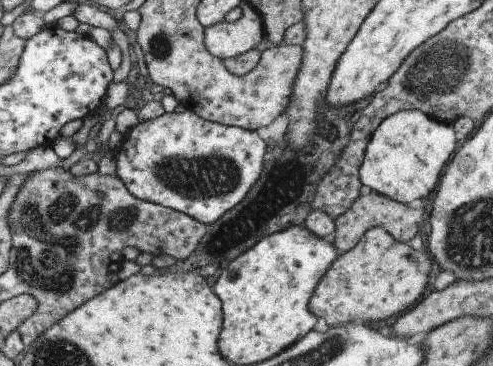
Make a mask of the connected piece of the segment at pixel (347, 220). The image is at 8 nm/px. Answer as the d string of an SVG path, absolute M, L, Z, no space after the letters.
M363 190L352 203L352 206L333 220L334 240L331 244L336 251L346 252L358 242L359 237L372 227L382 227L394 240L399 243L406 243L418 233L423 226L422 222L424 222L422 208L410 208L410 206L372 193L370 190Z

